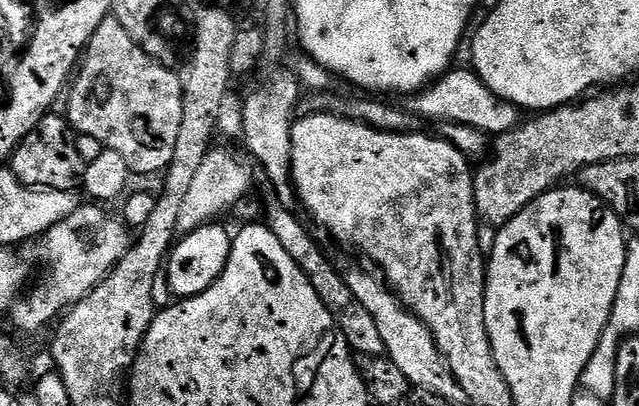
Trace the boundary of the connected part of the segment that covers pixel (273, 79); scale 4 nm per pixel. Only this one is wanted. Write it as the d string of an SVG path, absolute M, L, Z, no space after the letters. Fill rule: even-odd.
M292 70L277 71L269 75L249 96L241 107L241 131L245 134L245 147L257 158L256 166L265 170L273 182L275 198L286 207L298 206L297 188L293 186L291 169L291 133L295 122L297 104L302 98L303 88Z

